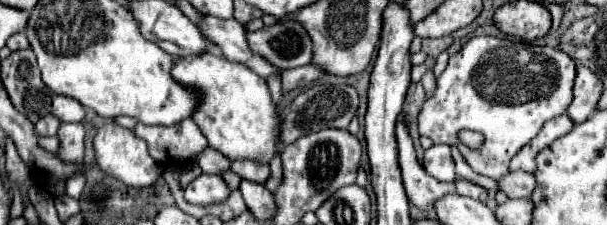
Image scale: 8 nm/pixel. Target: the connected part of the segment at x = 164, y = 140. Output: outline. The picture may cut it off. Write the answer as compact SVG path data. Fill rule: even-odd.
M185 119L175 127L151 127L137 123L133 131L147 141L151 157L163 167L193 161L207 149L207 139L193 119Z

